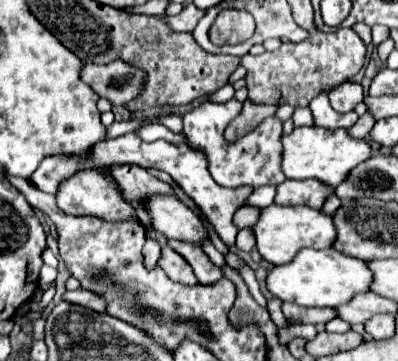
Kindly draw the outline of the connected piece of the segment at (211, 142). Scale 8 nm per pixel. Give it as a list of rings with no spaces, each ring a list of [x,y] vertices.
[[[236,98],[224,104],[204,100],[200,106],[184,114],[186,142],[190,148],[196,148],[198,152],[204,152],[204,156],[208,156],[210,176],[224,188],[252,186],[256,190],[260,186],[278,186],[280,182],[284,182],[286,176],[280,170],[282,120],[278,116],[268,116],[266,120],[260,122],[258,128],[248,132],[248,136],[242,136],[240,140],[234,140],[232,144],[228,144],[228,140],[224,140],[224,128],[234,116],[238,116]]]

